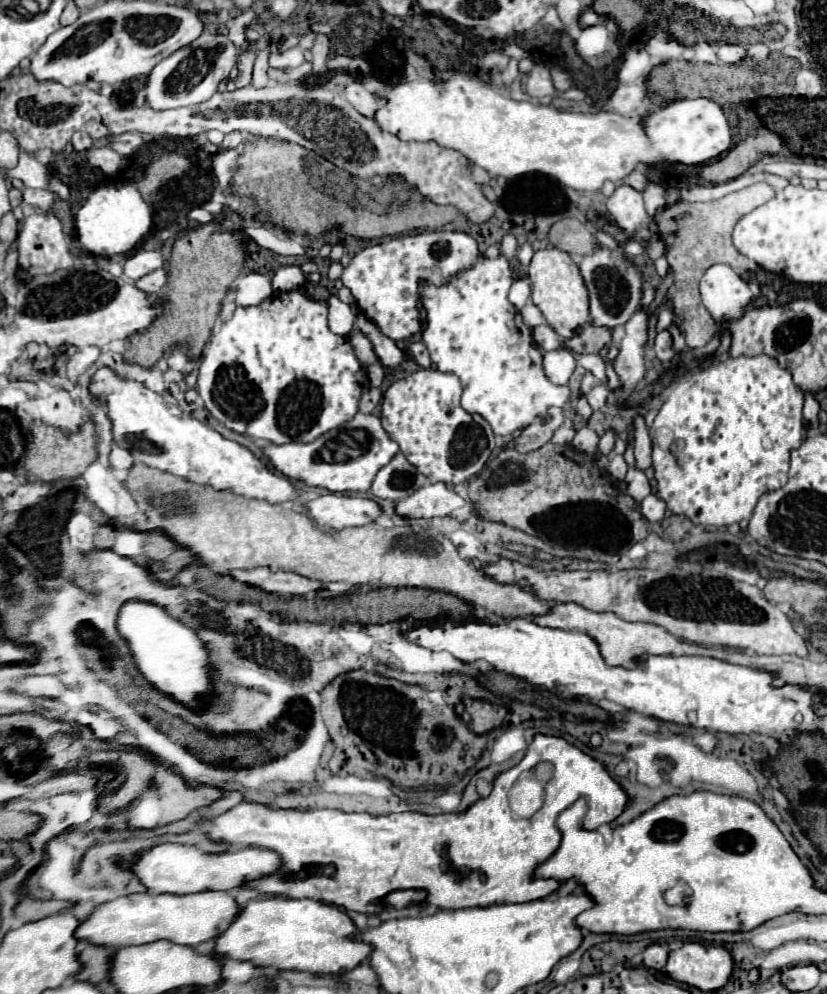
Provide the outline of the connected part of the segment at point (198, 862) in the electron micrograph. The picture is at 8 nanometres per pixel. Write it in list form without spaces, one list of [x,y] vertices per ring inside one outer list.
[[[165,843],[157,845],[151,851],[141,853],[131,869],[141,879],[141,883],[151,893],[197,893],[197,891],[227,891],[233,887],[243,885],[245,881],[259,879],[263,875],[275,873],[279,867],[279,855],[269,849],[257,849],[257,847],[241,847],[231,849],[225,853],[203,853],[197,847],[181,845],[181,843]]]

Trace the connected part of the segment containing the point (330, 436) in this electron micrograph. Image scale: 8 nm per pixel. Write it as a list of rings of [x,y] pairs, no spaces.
[[[357,413],[345,425],[327,431],[313,443],[285,443],[267,445],[265,455],[275,465],[277,471],[285,473],[289,479],[301,479],[313,487],[325,487],[329,491],[369,491],[375,473],[387,465],[399,453],[399,445],[387,437],[377,415]]]

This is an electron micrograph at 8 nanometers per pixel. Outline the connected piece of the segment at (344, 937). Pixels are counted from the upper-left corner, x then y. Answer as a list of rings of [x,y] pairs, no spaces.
[[[261,899],[249,901],[233,925],[217,937],[215,953],[223,959],[239,959],[251,961],[257,967],[273,967],[273,969],[295,969],[295,971],[309,971],[313,975],[339,975],[339,971],[353,971],[361,965],[373,951],[373,945],[359,939],[361,933],[355,921],[347,915],[347,911],[339,905],[331,905],[325,901],[311,901],[311,899]]]

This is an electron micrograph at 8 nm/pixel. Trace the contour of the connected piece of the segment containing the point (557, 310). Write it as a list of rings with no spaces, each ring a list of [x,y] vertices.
[[[555,247],[537,251],[529,265],[529,281],[533,303],[541,309],[543,317],[561,337],[573,337],[575,329],[589,323],[589,293],[583,285],[583,277],[579,277],[579,265],[571,259],[569,253],[563,253]]]

